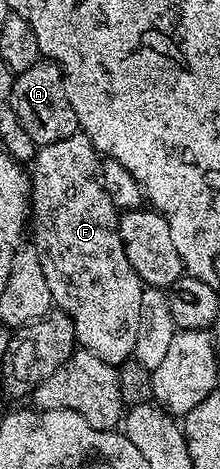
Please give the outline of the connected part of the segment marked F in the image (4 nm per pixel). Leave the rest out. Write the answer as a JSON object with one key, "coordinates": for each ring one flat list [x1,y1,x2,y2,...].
{"coordinates":[[79,131,67,139,59,139,59,143,40,146,31,168,31,248,39,255,39,267,43,267,53,304,71,319,80,348,99,355,108,365,119,366,133,356,143,286,131,263,127,263,121,236,117,234,119,210,101,186,97,149,91,139]]}

